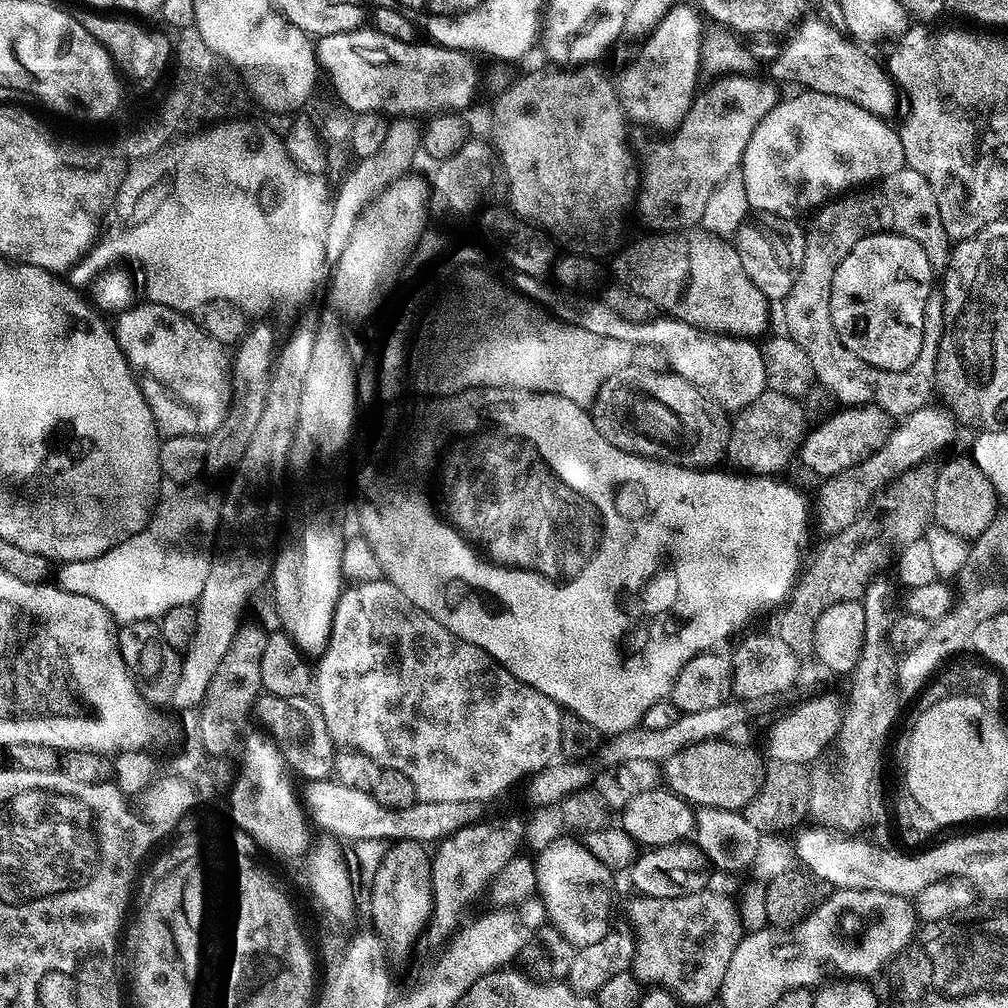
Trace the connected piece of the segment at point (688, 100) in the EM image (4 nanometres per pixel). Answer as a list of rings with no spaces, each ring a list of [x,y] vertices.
[[[684,2],[676,3],[639,48],[640,53],[621,74],[620,84],[618,80],[620,107],[631,123],[633,120],[665,134],[671,133],[693,111],[694,97],[698,92],[696,74],[700,64],[700,20],[697,14]]]

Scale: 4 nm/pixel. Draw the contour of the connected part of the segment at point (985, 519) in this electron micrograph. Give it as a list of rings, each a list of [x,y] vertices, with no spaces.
[[[971,455],[956,456],[939,465],[934,486],[934,506],[932,515],[935,523],[941,524],[950,534],[958,534],[962,539],[972,542],[983,534],[998,509],[996,487],[982,474]]]

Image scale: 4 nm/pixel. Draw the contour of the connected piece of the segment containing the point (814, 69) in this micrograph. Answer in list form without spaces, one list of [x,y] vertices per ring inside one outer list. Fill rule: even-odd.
[[[819,18],[805,19],[785,40],[788,41],[784,49],[772,64],[771,75],[777,81],[789,80],[792,84],[800,84],[796,86],[801,89],[854,102],[854,106],[862,106],[881,118],[892,118],[895,114],[898,89],[885,65],[881,61],[879,64],[865,45]]]

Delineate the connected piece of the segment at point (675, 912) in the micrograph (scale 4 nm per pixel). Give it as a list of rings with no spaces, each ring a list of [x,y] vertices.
[[[712,891],[686,892],[674,896],[640,894],[628,908],[628,920],[632,923],[630,931],[636,941],[636,953],[630,969],[632,975],[641,985],[655,986],[671,993],[684,1006],[708,1004],[711,1000],[713,1003],[719,997],[722,978],[726,978],[726,970],[730,970],[730,958],[734,958],[738,942],[746,935],[737,901]]]

